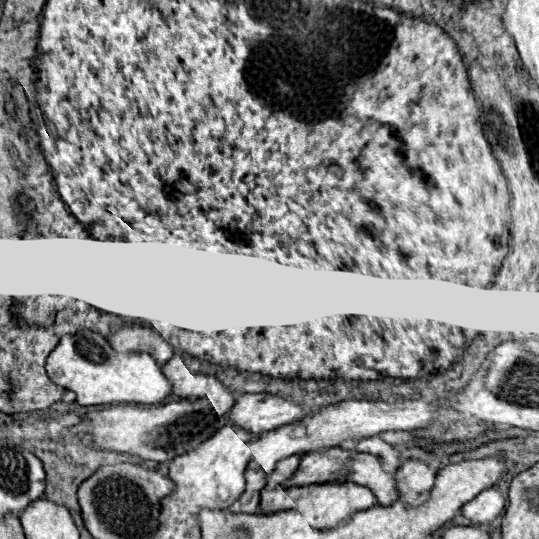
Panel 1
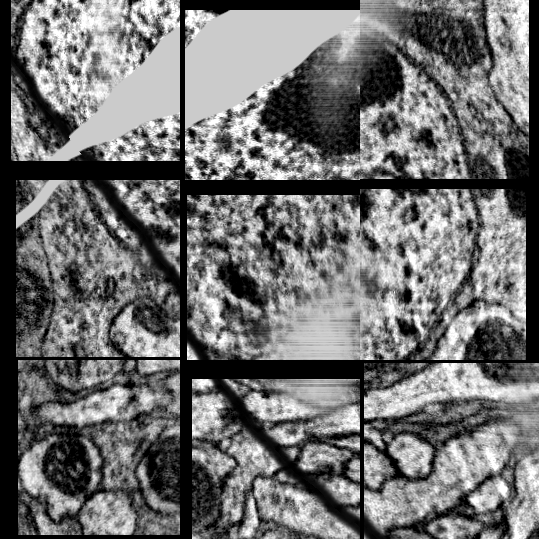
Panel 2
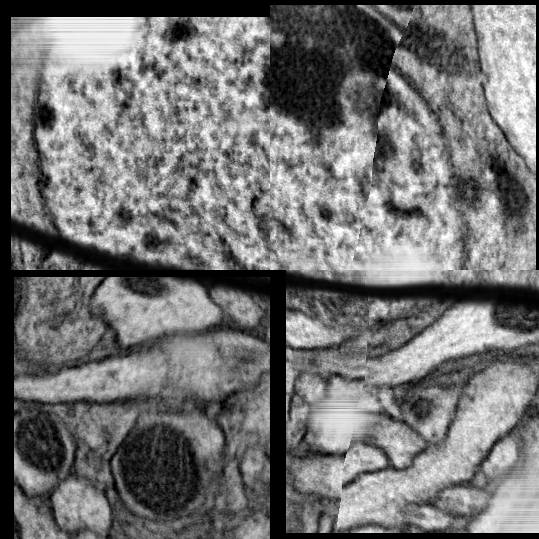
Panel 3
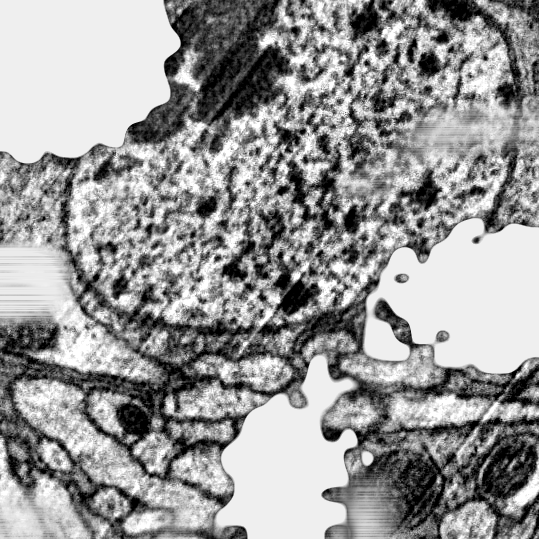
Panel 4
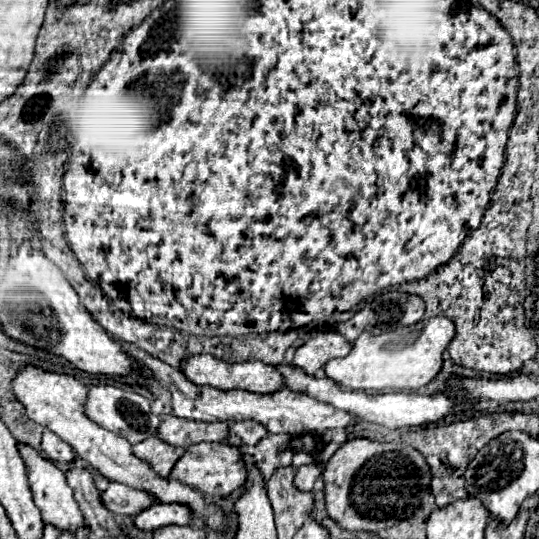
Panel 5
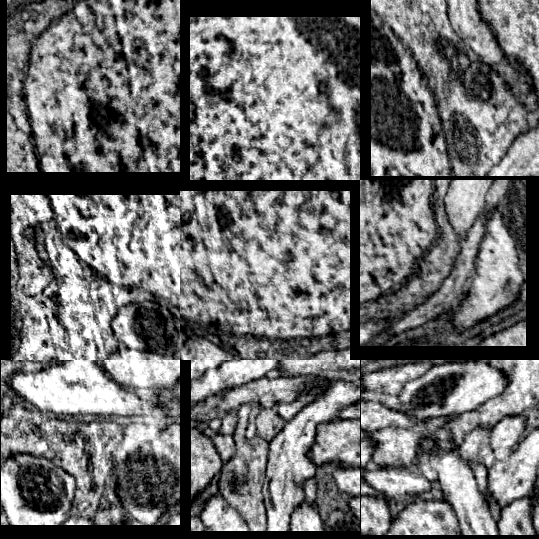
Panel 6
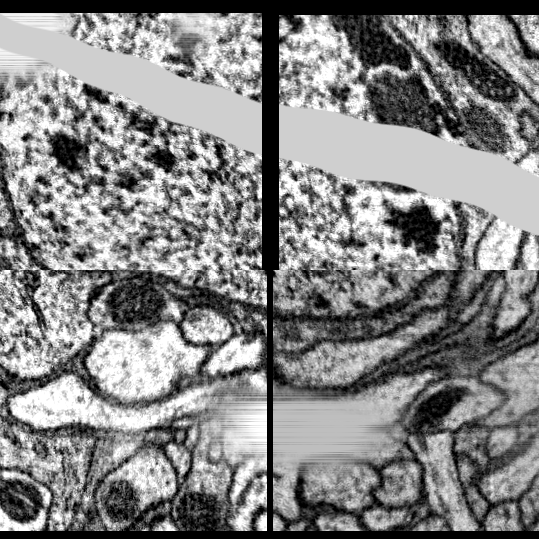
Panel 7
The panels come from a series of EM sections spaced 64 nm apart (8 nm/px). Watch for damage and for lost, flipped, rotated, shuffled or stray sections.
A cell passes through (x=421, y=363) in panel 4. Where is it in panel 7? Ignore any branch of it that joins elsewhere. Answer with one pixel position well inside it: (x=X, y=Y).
(x=153, y=362)

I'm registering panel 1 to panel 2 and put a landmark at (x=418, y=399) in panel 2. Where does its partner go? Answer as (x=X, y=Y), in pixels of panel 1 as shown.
(x=428, y=416)

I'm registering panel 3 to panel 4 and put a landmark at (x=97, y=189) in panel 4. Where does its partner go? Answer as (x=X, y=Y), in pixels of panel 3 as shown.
(x=429, y=233)

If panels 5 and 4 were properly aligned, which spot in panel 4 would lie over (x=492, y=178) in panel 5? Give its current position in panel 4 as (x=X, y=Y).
(x=503, y=175)

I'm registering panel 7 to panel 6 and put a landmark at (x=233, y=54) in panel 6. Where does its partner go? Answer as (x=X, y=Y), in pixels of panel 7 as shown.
(x=222, y=27)

